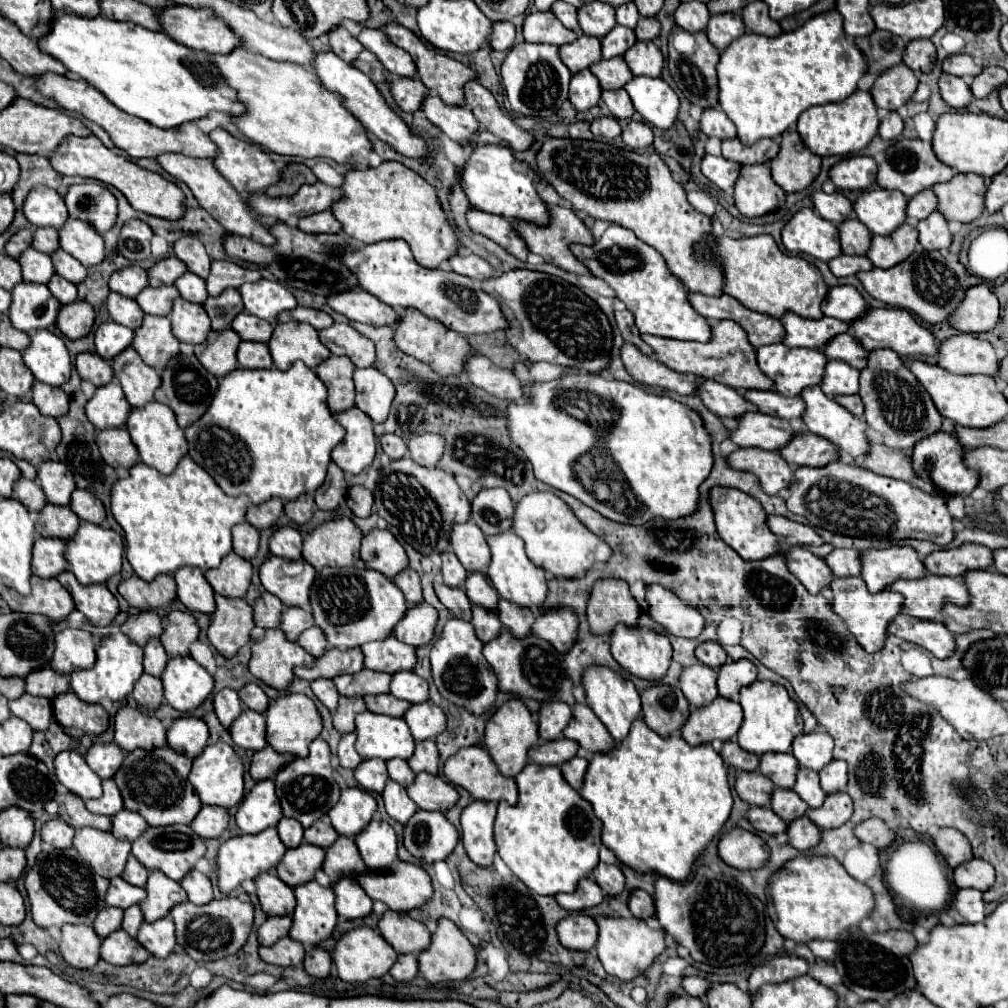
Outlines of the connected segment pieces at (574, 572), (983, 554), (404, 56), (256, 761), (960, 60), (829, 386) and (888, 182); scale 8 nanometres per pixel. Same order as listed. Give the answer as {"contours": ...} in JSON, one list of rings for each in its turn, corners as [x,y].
{"contours":[[[[548,491],[530,493],[516,503],[512,531],[524,539],[528,559],[554,577],[580,577],[596,563],[606,563],[612,555],[612,549],[600,537],[592,535],[560,497]]],[[[962,545],[958,549],[934,551],[924,559],[926,569],[932,575],[964,577],[968,571],[990,569],[994,565],[992,551],[982,545]]],[[[364,27],[362,33],[358,35],[358,41],[368,51],[372,51],[390,73],[400,75],[400,77],[414,77],[416,75],[416,65],[414,65],[412,57],[406,51],[402,51],[400,47],[396,47],[384,31]]],[[[266,745],[264,749],[256,751],[250,763],[250,775],[254,781],[262,781],[262,779],[272,779],[276,775],[276,771],[280,771],[280,767],[288,765],[294,760],[294,756],[289,753],[278,753],[272,751],[270,745]]],[[[948,55],[942,61],[942,71],[962,77],[962,79],[972,79],[972,77],[980,75],[982,67],[970,55]]],[[[832,359],[826,365],[826,375],[820,387],[826,395],[856,395],[858,393],[858,371],[848,367],[848,363],[840,359]]],[[[898,137],[892,145],[888,145],[888,149],[884,151],[886,161],[882,161],[878,165],[878,173],[876,173],[876,183],[882,189],[888,191],[900,191],[906,197],[912,197],[924,189],[930,189],[936,183],[944,183],[946,179],[954,177],[954,171],[950,167],[944,167],[944,163],[940,163],[932,151],[930,143],[924,143],[920,139],[906,139],[906,137]]]]}

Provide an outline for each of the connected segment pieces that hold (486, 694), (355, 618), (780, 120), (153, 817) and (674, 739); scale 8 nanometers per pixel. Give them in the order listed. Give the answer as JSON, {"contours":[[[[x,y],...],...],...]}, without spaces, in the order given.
{"contours":[[[[448,619],[442,635],[434,641],[430,651],[430,663],[432,663],[432,677],[442,697],[448,701],[472,711],[474,715],[486,713],[498,693],[496,677],[492,675],[492,669],[488,667],[488,661],[482,655],[482,641],[476,637],[472,623],[464,619]]],[[[322,567],[316,573],[316,579],[310,589],[310,605],[314,623],[324,631],[330,645],[338,649],[350,649],[350,647],[362,647],[368,641],[378,641],[388,635],[392,635],[392,627],[398,623],[398,619],[404,617],[404,611],[408,609],[408,603],[402,595],[402,591],[394,585],[392,579],[384,577],[378,571],[372,569],[360,569],[360,567]]],[[[826,11],[812,19],[808,19],[802,27],[790,33],[780,33],[776,37],[744,33],[736,37],[720,55],[716,65],[718,71],[718,101],[722,111],[736,125],[738,139],[742,143],[752,145],[762,137],[780,137],[790,125],[796,123],[802,111],[814,105],[844,101],[848,95],[856,91],[860,77],[866,73],[866,61],[860,49],[852,43],[850,37],[844,35],[840,13]]],[[[158,747],[152,751],[136,749],[126,755],[122,767],[114,775],[114,781],[122,793],[124,807],[140,813],[148,825],[188,825],[202,807],[192,783],[188,781],[190,767],[192,759],[170,747]]],[[[642,719],[632,723],[626,739],[612,751],[594,753],[588,763],[580,795],[592,805],[594,815],[602,821],[604,845],[624,865],[644,873],[658,873],[674,881],[686,881],[690,865],[720,833],[732,809],[728,769],[712,745],[702,743],[692,747],[678,735],[662,737],[648,729]]]]}

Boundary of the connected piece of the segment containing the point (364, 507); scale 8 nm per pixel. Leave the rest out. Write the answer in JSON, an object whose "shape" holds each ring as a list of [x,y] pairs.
{"shape":[[[350,487],[348,489],[348,499],[346,499],[350,511],[356,515],[356,517],[368,517],[372,513],[372,493],[366,489],[366,487]]]}

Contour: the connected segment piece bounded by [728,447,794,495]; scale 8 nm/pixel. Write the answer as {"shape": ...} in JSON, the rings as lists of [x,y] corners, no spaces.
{"shape":[[[756,447],[736,449],[728,457],[728,465],[736,467],[738,471],[752,471],[768,495],[778,495],[782,489],[786,489],[792,483],[794,475],[780,453],[760,451]]]}

